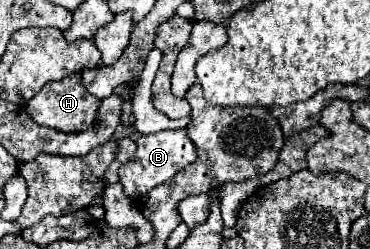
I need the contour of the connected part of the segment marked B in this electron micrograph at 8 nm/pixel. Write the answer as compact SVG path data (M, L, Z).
M167 129L167 131L153 133L153 135L141 135L137 139L137 151L135 151L133 159L129 163L121 165L121 169L119 169L119 181L123 183L125 195L131 197L135 203L141 203L153 187L171 179L175 173L179 173L181 169L191 165L195 159L197 159L195 145L187 137L185 129L173 129L173 131Z

